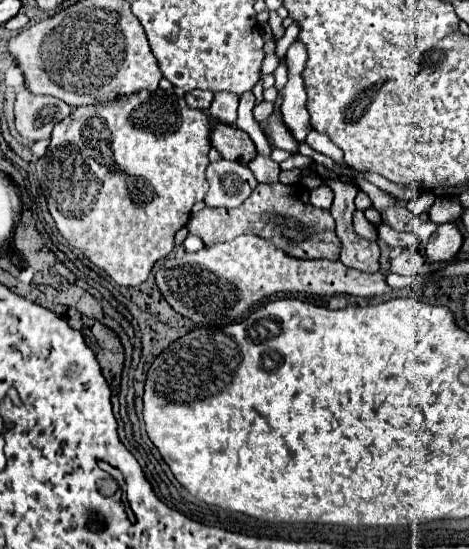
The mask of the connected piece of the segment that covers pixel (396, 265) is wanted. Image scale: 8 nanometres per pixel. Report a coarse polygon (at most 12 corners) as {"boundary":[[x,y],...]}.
{"boundary":[[404,250],[390,264],[390,272],[416,276],[422,256]]}

